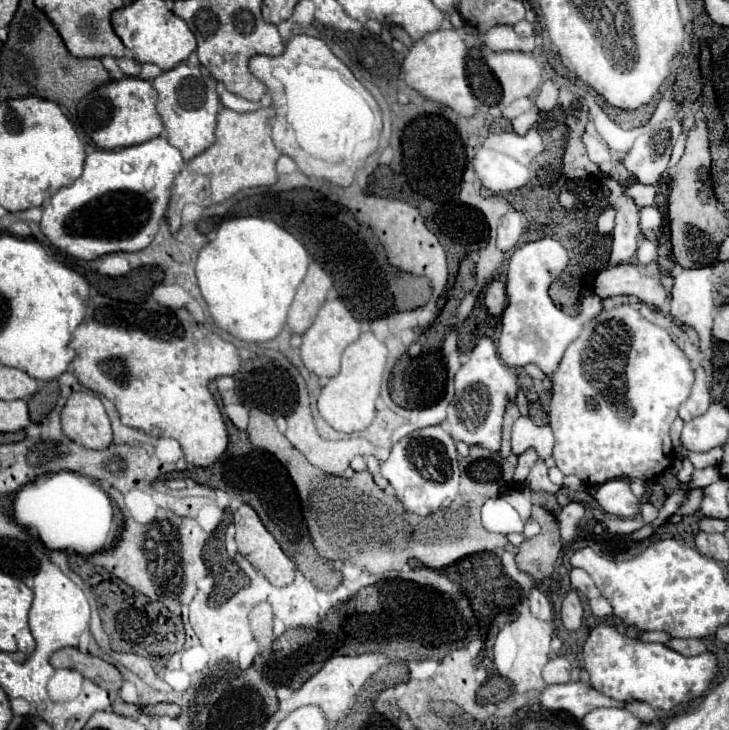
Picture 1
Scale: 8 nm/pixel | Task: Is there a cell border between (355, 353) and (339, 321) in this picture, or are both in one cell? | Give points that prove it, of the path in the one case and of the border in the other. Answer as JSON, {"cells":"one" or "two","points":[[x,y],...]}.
{"cells":"two","points":[[331,377],[337,375],[337,373],[340,371],[340,364],[345,349],[351,343],[354,343],[359,337]]}

